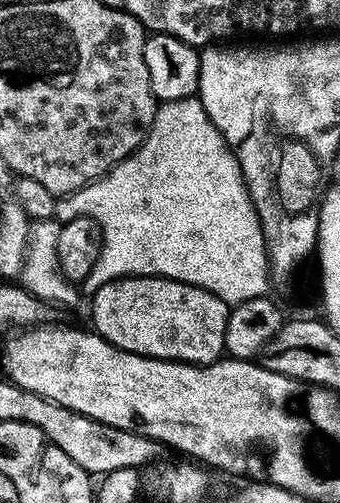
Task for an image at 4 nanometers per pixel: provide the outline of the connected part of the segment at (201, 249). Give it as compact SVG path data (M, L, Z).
M198 97L162 103L155 111L151 130L139 149L134 150L124 162L113 167L104 178L98 178L96 182L91 182L80 190L74 190L72 194L56 197L53 218L59 223L65 223L74 218L92 218L101 228L103 246L99 249L99 259L97 264L93 264L89 276L81 283L82 289L85 288L88 292L101 289L102 286L109 284L115 278L172 278L178 282L188 282L190 286L200 286L202 290L217 295L228 304L238 304L245 301L246 298L252 297L251 266L257 265L259 258L261 262L261 247L264 245L263 229L259 223L251 194L247 190L247 181L243 179L243 173L239 171L235 156L231 153L231 147L221 136L219 129L209 120L209 116Z

